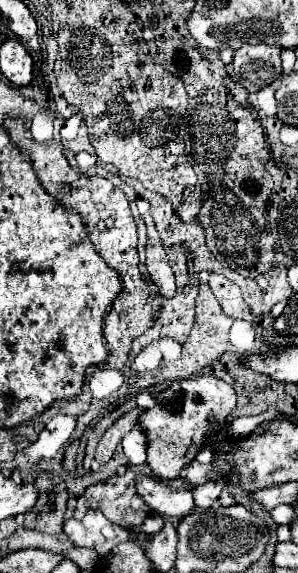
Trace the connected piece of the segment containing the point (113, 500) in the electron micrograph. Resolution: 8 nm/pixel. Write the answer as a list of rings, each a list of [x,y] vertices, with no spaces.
[[[147,464],[127,466],[127,470],[125,470],[123,476],[115,474],[115,476],[111,476],[111,478],[105,480],[105,482],[97,482],[97,484],[89,486],[89,488],[85,490],[85,494],[77,498],[77,508],[75,508],[73,516],[75,516],[75,518],[83,518],[83,516],[85,516],[85,510],[95,508],[95,510],[101,510],[101,512],[107,516],[107,520],[111,520],[111,522],[115,522],[115,524],[119,524],[119,526],[123,526],[123,528],[127,528],[127,526],[141,526],[141,524],[145,522],[147,512],[149,512],[151,508],[147,508],[147,504],[143,504],[143,498],[135,492],[135,478],[137,478],[137,476],[151,476],[153,480],[159,480],[161,484],[167,484],[167,486],[171,486],[171,488],[193,490],[193,484],[187,482],[187,480],[183,480],[183,478],[163,480],[161,476],[155,476],[155,474],[151,472],[151,468],[147,468]]]

